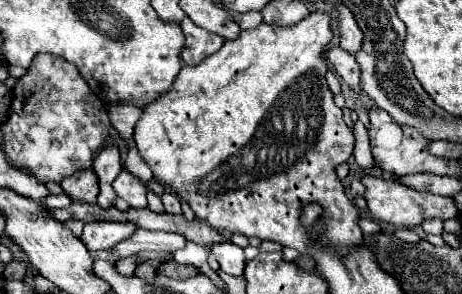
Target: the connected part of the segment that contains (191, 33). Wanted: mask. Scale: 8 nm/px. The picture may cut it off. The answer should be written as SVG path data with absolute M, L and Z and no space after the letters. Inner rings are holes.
M183 18L181 30L185 34L185 46L181 52L181 60L185 64L199 64L201 60L215 54L223 46L223 38L199 28L189 18Z

